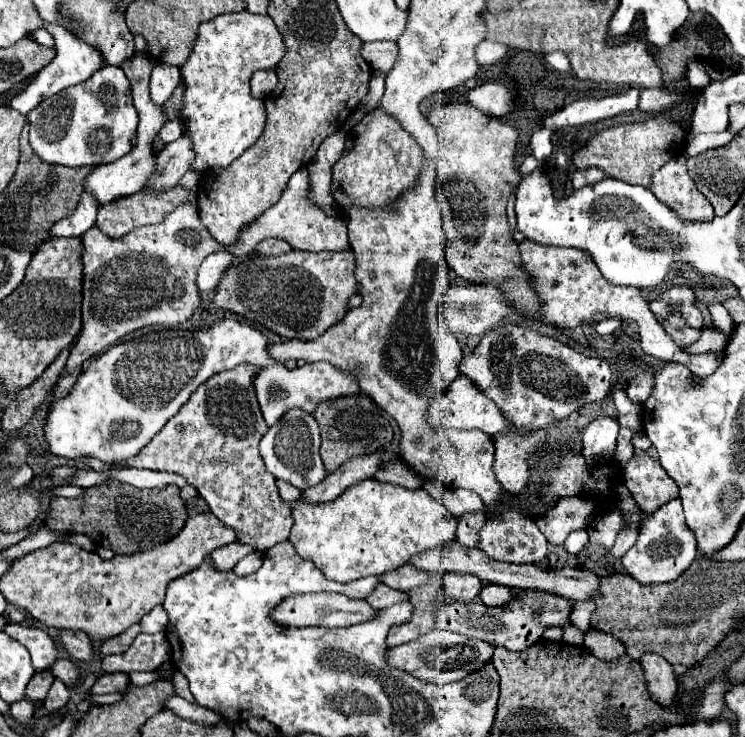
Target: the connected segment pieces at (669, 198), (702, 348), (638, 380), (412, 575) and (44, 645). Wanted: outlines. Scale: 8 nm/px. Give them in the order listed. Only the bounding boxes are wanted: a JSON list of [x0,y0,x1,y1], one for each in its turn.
[[650,156,714,222],[684,330,728,354],[626,368,654,406],[378,564,430,592],[4,622,56,670]]

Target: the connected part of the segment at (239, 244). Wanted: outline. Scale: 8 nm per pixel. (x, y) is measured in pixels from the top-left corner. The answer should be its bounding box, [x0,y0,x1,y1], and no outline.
[224,167,350,258]

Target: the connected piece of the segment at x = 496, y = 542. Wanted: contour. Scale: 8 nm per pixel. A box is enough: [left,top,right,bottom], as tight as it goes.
[478,510,548,564]

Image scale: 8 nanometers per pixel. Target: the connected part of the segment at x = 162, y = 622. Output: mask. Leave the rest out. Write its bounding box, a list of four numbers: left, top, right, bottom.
[140,606,168,634]

